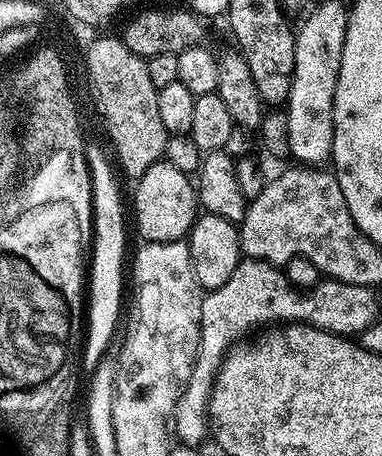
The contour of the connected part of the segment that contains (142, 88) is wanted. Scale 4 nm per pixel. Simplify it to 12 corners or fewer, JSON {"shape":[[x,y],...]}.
{"shape":[[99,34],[90,63],[125,175],[168,138],[146,59]]}

